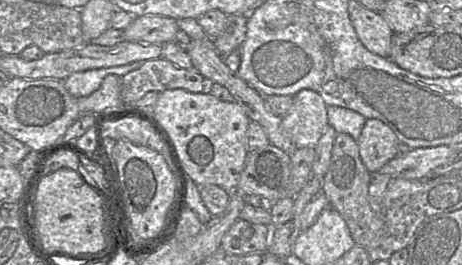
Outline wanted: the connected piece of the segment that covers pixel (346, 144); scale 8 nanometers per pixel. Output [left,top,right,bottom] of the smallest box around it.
[322,133,382,248]

